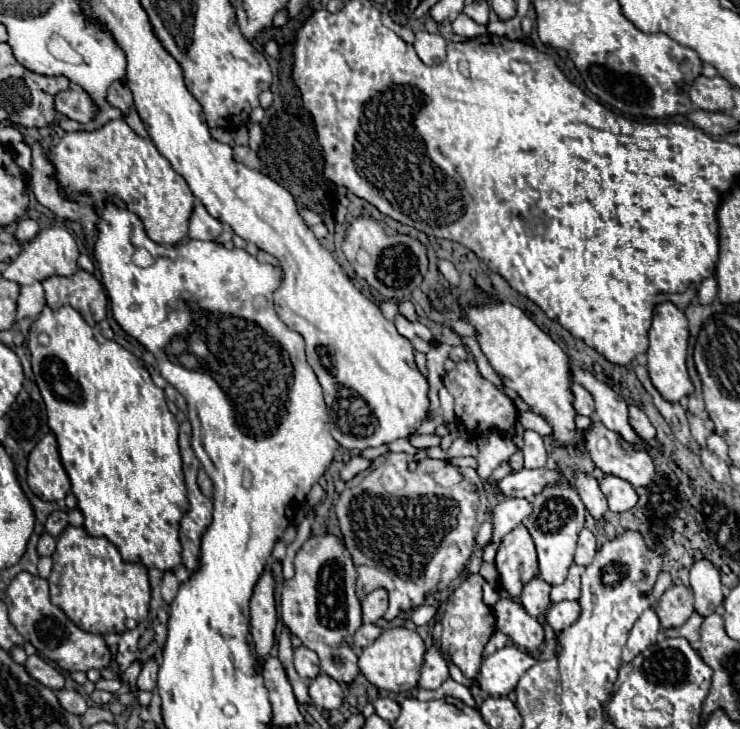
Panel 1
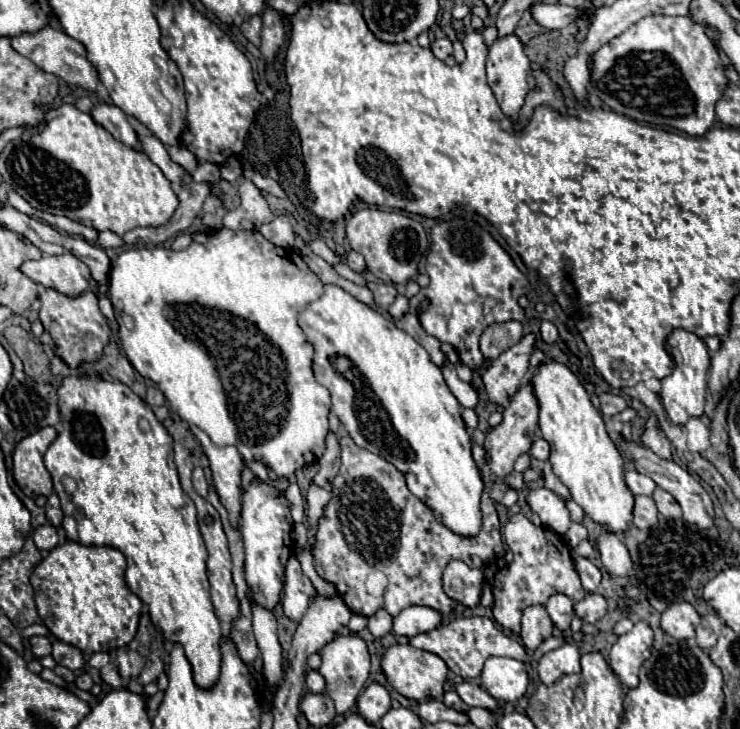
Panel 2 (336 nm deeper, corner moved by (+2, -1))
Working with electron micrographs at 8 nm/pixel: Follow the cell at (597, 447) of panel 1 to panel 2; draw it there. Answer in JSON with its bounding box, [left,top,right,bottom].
[652,488,682,520]

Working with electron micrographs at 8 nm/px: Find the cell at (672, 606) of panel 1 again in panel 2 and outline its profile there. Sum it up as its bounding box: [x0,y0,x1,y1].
[662,602,700,640]

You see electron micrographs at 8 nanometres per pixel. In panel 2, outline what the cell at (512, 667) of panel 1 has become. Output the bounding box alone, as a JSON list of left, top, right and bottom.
[480,658,528,702]

